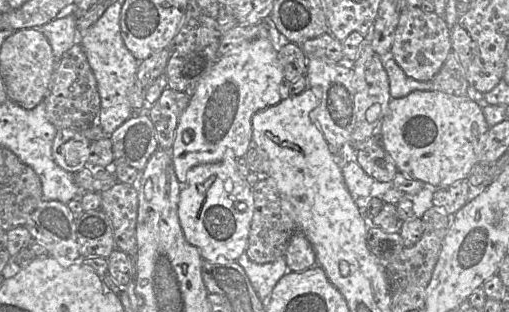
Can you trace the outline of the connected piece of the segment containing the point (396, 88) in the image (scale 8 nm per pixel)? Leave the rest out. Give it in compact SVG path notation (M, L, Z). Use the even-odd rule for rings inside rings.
M391 49L381 57L381 61L388 76L391 98L402 98L416 90L429 91L433 89L431 80L420 82L407 76L393 58Z

